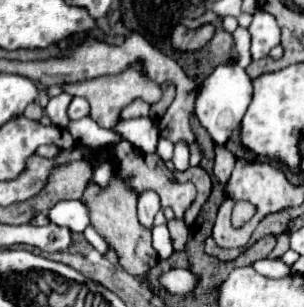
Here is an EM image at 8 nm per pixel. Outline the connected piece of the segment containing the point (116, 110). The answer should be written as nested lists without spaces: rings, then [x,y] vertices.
[[[132,66],[132,68],[128,68],[126,72],[116,74],[116,76],[100,76],[100,78],[94,78],[94,80],[80,82],[80,84],[64,84],[63,90],[68,92],[68,94],[72,94],[72,96],[82,96],[82,98],[86,98],[88,104],[90,104],[90,116],[92,116],[102,128],[114,128],[114,126],[118,124],[118,120],[120,120],[120,110],[122,110],[124,106],[128,106],[132,100],[142,98],[144,102],[154,104],[154,102],[158,102],[160,96],[162,96],[162,88],[160,88],[156,82],[144,78],[144,76],[140,74],[140,68],[138,68],[138,66]]]

